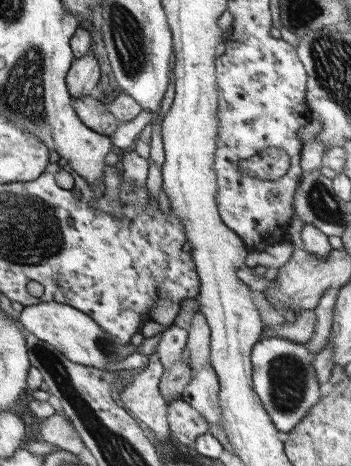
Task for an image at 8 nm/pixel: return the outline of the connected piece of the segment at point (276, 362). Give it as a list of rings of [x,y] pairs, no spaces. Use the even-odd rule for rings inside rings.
[[[280,336],[263,337],[253,347],[253,385],[280,432],[293,431],[309,415],[320,396],[323,396],[312,364],[316,355],[302,343]]]

